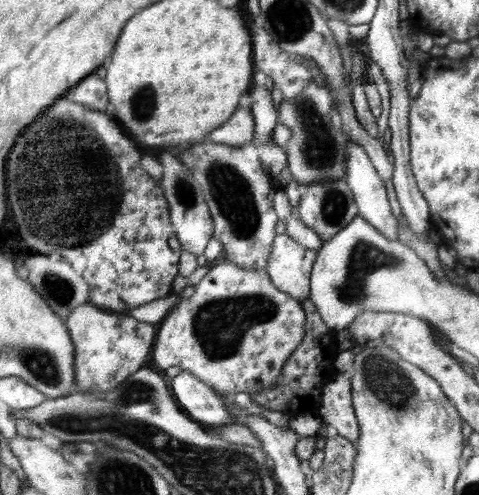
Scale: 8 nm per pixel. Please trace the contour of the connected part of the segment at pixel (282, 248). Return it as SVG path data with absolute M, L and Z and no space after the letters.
M288 233L275 236L267 272L272 284L293 300L304 302L310 295L310 276L317 251L303 247Z

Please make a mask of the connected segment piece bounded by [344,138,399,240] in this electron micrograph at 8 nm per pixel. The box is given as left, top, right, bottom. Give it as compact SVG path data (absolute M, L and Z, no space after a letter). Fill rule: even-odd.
M347 138L347 164L345 165L347 166L347 173L344 180L353 192L354 202L358 207L358 215L374 228L377 228L378 232L381 232L388 240L397 240L399 222L392 215L384 186L385 182L380 178L364 149L359 144L351 142L349 138Z

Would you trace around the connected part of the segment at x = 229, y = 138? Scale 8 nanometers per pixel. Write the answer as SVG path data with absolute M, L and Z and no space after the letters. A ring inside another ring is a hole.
M240 106L224 124L221 124L208 134L207 140L216 144L240 147L252 142L254 129L254 117L250 109Z

